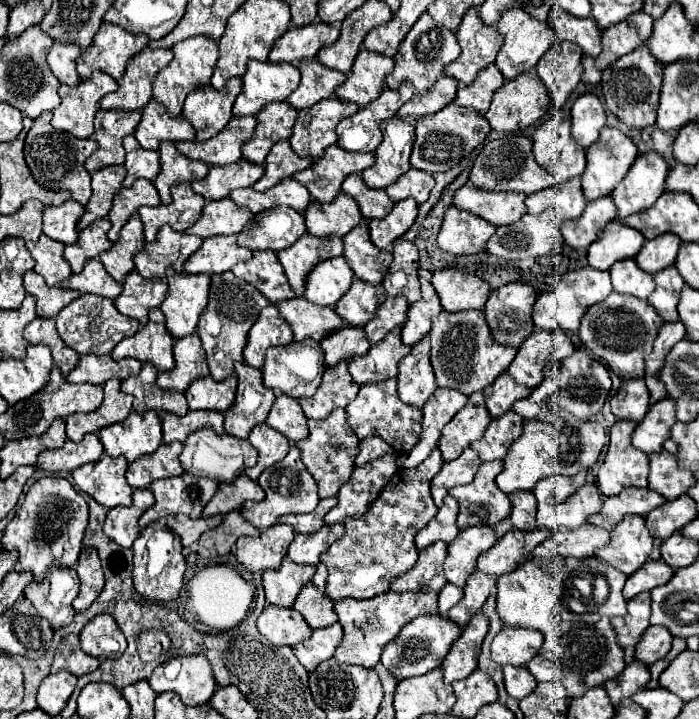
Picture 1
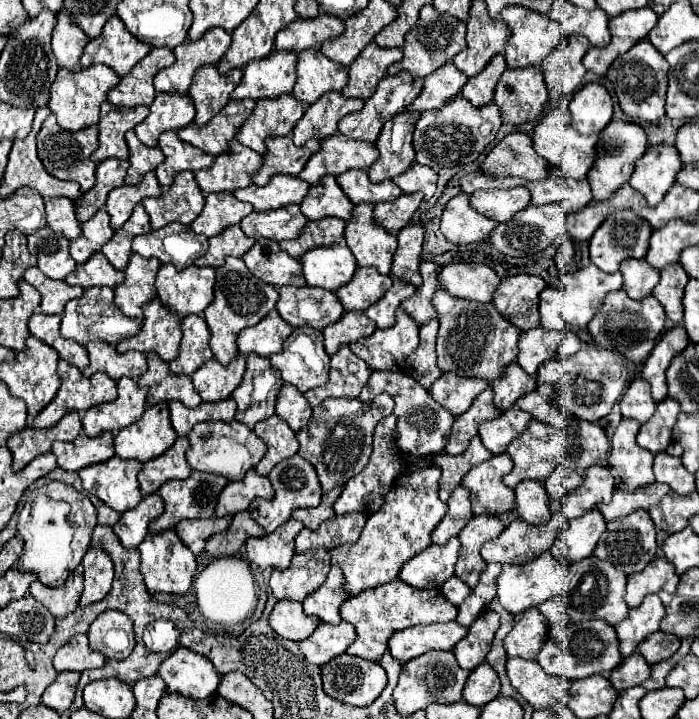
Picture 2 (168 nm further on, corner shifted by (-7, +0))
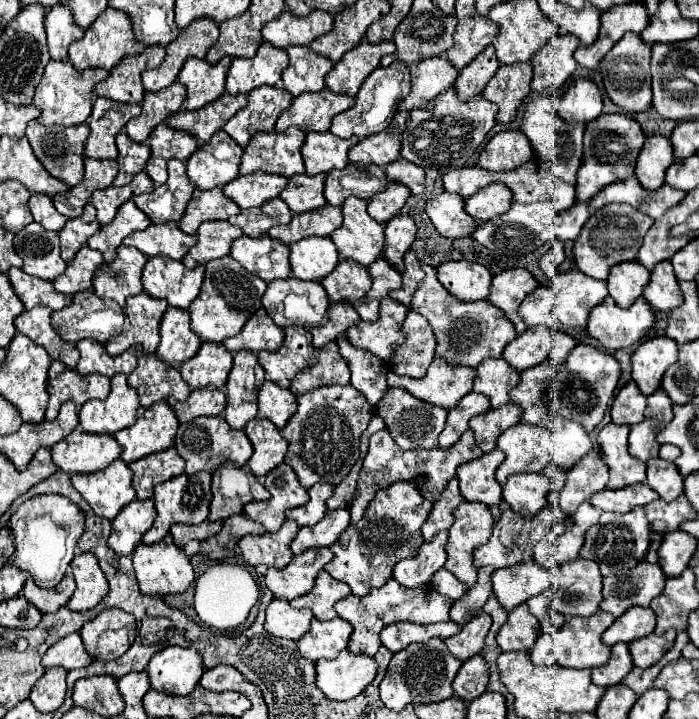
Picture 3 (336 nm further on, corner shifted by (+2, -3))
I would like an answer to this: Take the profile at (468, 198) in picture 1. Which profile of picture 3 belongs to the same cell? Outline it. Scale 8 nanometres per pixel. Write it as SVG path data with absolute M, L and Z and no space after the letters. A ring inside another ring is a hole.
M490 184L466 200L466 212L478 222L486 222L512 206L512 192L504 184Z

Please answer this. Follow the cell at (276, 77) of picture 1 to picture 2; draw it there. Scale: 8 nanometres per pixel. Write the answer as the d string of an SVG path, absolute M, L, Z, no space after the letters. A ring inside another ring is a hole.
M273 51L265 59L253 59L243 69L243 79L231 93L233 99L265 99L291 93L295 85L297 55Z

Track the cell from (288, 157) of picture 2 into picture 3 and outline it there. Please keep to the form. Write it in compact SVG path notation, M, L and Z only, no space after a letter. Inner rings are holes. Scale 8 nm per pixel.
M290 128L286 134L260 132L244 148L240 162L240 174L268 172L280 176L294 176L304 172L300 148L304 144L304 132Z

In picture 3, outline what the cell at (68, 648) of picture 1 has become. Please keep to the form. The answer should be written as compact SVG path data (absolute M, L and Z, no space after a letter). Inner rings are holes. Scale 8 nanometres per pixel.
M68 634L66 638L58 640L42 658L44 668L54 668L62 666L66 670L74 668L86 668L92 662L90 654L84 648L84 642L80 634Z

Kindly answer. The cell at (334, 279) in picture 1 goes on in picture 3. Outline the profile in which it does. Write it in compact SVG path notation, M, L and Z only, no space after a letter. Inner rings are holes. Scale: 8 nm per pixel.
M310 236L290 246L290 264L294 278L320 282L338 266L338 250L330 238Z

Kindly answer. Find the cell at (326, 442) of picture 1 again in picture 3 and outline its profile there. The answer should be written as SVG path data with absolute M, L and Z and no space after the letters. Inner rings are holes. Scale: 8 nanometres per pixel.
M324 386L298 396L298 410L282 430L288 440L286 464L294 468L300 484L308 490L318 482L336 486L360 456L360 436L374 416L374 406L352 386Z

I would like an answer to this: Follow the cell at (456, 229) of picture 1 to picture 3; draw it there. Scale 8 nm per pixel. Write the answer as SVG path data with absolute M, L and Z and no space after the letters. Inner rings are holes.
M442 192L428 202L426 214L444 238L468 238L478 228L476 220L464 210L464 198L458 194Z

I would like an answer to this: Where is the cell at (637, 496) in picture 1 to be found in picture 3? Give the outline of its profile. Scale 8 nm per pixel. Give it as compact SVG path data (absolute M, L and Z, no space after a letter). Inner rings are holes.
M632 484L620 490L602 490L590 498L594 508L606 512L630 512L634 506L644 506L658 500L658 494L648 484Z

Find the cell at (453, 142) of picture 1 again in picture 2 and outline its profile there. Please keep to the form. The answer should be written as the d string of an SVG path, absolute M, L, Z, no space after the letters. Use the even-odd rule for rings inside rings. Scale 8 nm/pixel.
M463 95L453 97L441 109L421 113L421 119L417 121L413 131L413 149L417 153L415 161L435 171L443 167L473 163L483 153L483 149L495 139L499 127L501 127L501 113L495 103L475 107Z

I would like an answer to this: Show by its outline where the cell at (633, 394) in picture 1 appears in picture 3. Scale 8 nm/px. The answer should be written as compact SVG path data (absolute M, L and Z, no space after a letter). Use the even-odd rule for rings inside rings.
M630 380L616 394L610 408L610 416L614 424L632 426L644 420L644 408L646 408L646 396L642 396L642 392L638 392L638 386Z

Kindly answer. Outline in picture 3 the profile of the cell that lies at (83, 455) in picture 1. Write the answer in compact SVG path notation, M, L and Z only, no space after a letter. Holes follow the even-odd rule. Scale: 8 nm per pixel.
M74 430L50 448L52 462L66 474L98 472L120 456L120 444L112 434L86 434Z

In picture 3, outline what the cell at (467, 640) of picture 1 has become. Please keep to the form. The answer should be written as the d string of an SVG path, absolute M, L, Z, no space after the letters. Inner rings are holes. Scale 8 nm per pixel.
M484 612L478 614L476 618L472 618L468 624L462 626L460 634L454 634L446 640L448 650L462 662L480 654L480 650L484 648L484 638L486 638L490 626L492 626L492 618Z

